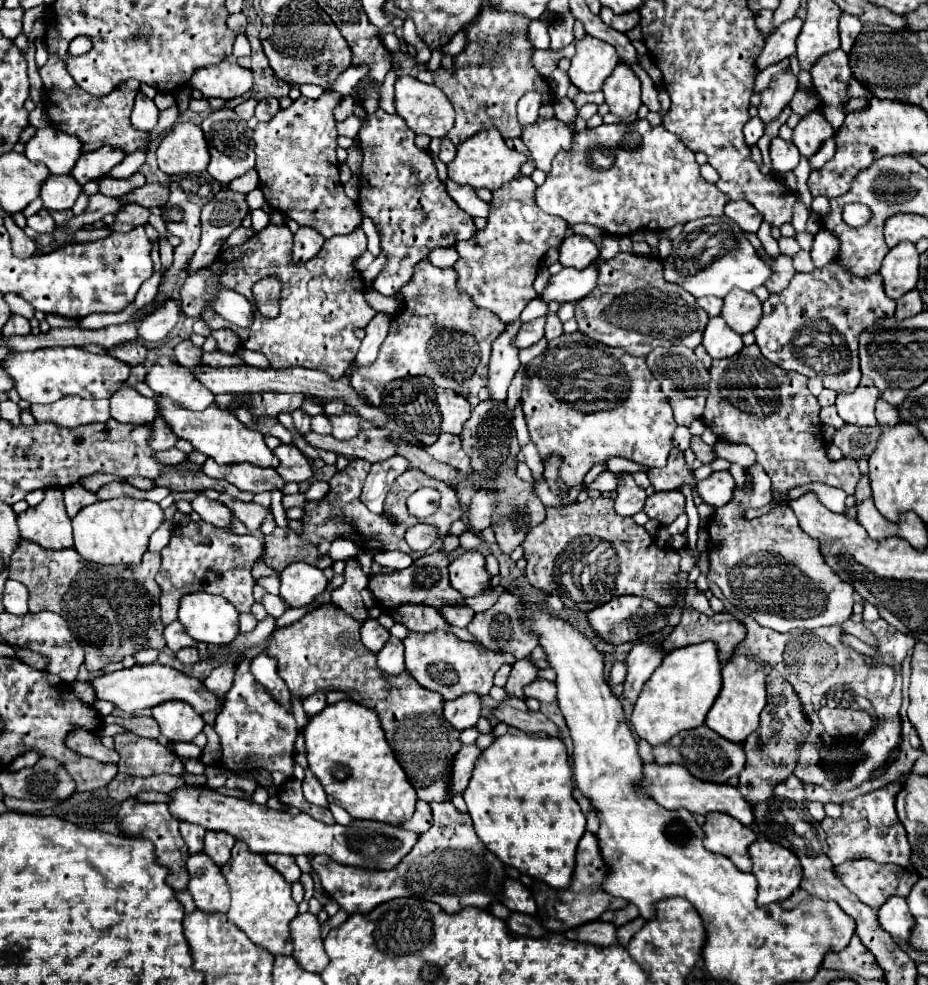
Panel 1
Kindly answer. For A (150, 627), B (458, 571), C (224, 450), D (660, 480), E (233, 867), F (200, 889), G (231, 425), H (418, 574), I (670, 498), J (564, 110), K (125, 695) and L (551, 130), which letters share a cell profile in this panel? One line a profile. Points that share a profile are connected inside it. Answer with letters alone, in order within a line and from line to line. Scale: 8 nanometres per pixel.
A
B
C G
D
E
F
H
I
J
K
L

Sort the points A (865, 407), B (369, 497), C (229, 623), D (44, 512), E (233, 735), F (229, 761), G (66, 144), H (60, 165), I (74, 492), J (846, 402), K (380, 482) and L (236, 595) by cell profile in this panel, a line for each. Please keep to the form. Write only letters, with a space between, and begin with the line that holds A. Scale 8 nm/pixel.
A J
B K
C
D
E F
G H
I
L

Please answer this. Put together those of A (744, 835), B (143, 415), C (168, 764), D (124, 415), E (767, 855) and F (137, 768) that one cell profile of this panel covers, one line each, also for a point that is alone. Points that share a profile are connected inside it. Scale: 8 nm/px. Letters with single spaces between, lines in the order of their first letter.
A
B D
C F
E

